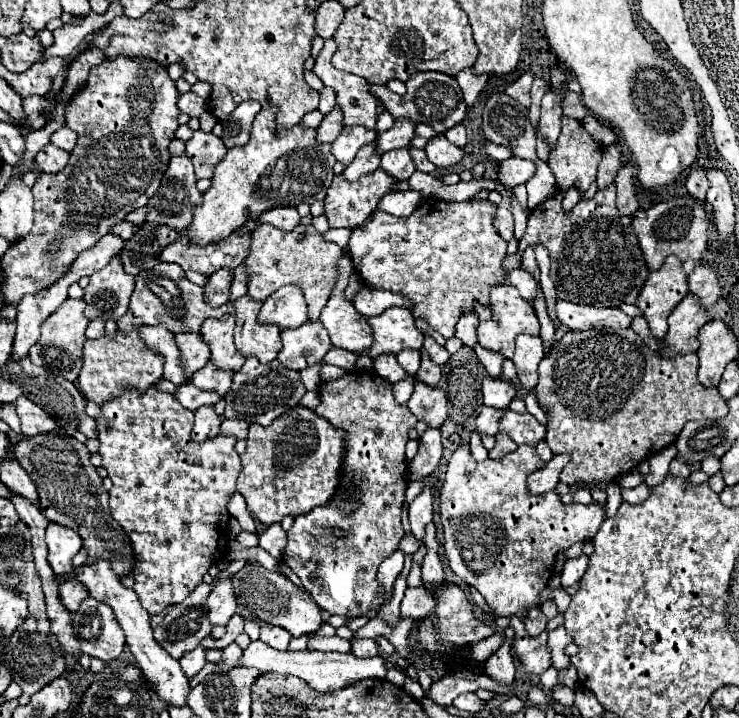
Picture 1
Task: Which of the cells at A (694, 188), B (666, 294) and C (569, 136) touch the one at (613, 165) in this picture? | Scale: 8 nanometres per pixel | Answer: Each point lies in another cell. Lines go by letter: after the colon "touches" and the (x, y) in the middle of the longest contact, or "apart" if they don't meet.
A: apart
B: apart
C: touches (598, 164)

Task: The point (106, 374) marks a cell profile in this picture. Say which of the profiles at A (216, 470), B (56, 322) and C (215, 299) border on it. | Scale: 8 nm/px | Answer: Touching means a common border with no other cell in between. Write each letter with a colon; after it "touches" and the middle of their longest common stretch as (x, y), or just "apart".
A: touches (128, 390)
B: touches (82, 360)
C: apart

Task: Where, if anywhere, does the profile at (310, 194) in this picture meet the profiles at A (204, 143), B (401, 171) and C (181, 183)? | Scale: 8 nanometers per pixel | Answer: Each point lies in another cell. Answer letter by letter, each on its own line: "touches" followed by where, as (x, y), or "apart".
A: touches (218, 163)
B: apart
C: touches (192, 213)

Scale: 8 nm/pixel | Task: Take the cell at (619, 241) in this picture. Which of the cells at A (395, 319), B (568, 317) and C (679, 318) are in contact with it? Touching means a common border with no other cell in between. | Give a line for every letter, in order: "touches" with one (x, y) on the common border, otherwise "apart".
A: apart
B: touches (587, 304)
C: apart

